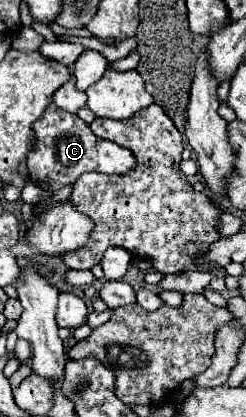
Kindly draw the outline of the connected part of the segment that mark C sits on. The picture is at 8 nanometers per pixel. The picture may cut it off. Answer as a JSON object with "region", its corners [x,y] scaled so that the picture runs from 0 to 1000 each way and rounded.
{"region":[[[199,249],[199,259],[175,269],[175,278],[134,297],[134,355],[110,369],[110,408],[126,422],[126,436],[232,460],[280,441],[297,441],[337,412],[411,412],[411,417],[516,417],[549,403],[557,384],[541,365],[516,355],[435,341],[419,331],[394,331],[362,297],[346,297],[313,273],[264,269],[232,259],[224,249]]]}

